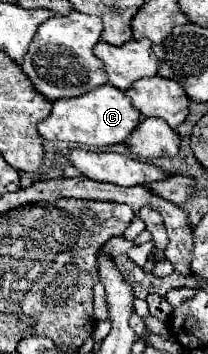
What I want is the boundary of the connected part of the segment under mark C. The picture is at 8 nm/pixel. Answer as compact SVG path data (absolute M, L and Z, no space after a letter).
M106 84L106 86L98 86L96 90L90 90L84 96L58 98L56 102L52 102L50 116L38 122L38 134L44 140L52 140L52 142L60 140L60 142L76 142L88 148L102 148L102 146L124 142L130 136L130 132L136 128L140 118L142 116L132 106L130 98L122 90Z

